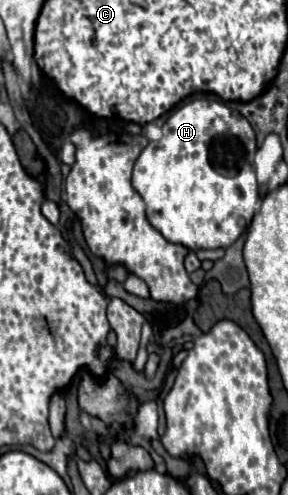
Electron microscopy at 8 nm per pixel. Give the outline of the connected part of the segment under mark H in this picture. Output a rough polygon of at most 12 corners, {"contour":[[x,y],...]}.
{"contour":[[192,99],[136,159],[146,217],[226,249],[260,193],[256,135]]}

